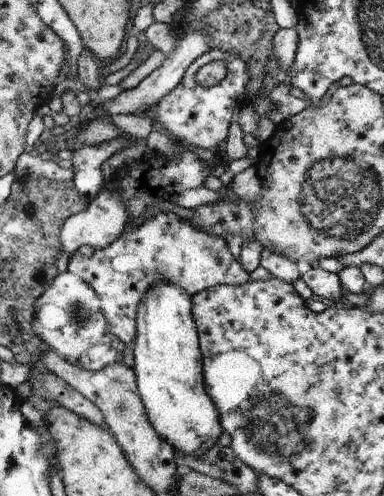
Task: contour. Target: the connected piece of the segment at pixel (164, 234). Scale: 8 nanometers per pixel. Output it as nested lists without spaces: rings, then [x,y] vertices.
[[[158,212],[146,218],[138,228],[123,226],[118,240],[102,250],[95,250],[90,258],[73,252],[67,271],[92,286],[102,300],[102,312],[110,324],[108,331],[129,346],[138,335],[136,310],[147,291],[160,280],[182,286],[190,296],[218,285],[242,286],[251,281],[223,238],[198,230],[174,212]]]

